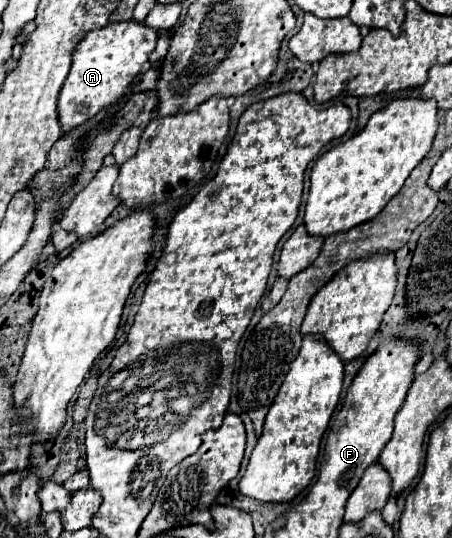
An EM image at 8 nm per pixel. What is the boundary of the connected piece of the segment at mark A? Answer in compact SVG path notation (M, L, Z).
M135 20L113 22L105 28L91 30L91 34L87 34L87 38L83 38L79 46L75 46L71 72L59 92L57 116L61 130L69 132L103 108L115 104L125 94L135 76L141 74L141 70L147 66L149 54L155 50L157 38L157 30Z

